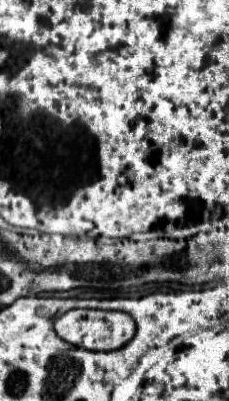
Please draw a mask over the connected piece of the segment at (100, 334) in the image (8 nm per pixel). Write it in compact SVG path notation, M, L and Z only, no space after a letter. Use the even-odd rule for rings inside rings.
M73 309L63 313L55 321L55 333L81 349L87 351L115 351L123 347L131 337L135 335L135 321L131 315L125 315L121 311L91 311L91 309Z

